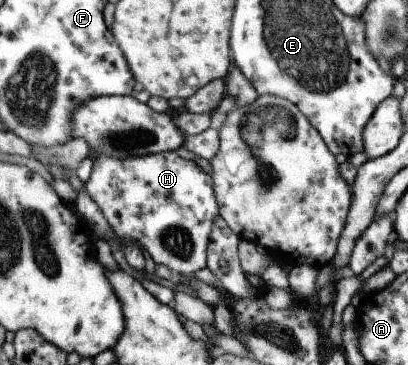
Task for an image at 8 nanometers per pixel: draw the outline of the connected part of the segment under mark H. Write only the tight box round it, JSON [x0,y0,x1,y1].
[86,151,218,275]

